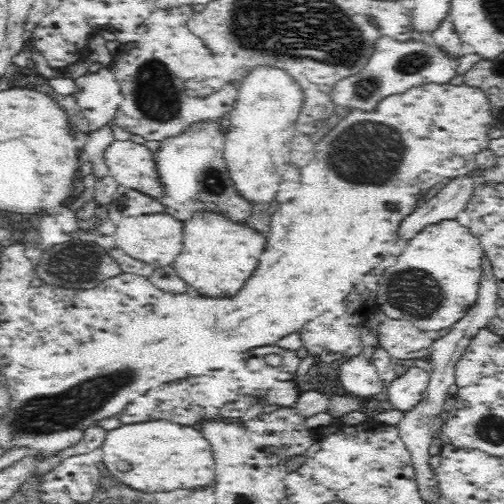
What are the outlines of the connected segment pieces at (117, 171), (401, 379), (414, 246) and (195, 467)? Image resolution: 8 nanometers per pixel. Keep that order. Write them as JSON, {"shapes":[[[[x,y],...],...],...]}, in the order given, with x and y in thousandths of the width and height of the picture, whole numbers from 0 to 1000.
{"shapes":[[[[226,278],[204,300],[214,347],[242,369],[296,389],[317,389],[317,365],[306,345],[304,302],[262,278]]],[[[810,726],[802,744],[786,746],[782,754],[764,762],[770,802],[790,817],[813,813],[837,790],[837,774],[845,770],[845,758],[849,758],[847,736]]],[[[905,435],[841,448],[841,456],[819,468],[794,508],[786,508],[782,528],[762,532],[750,548],[746,583],[734,579],[744,615],[758,615],[770,631],[810,637],[837,657],[887,651],[944,595],[956,490]]],[[[323,831],[246,839],[234,849],[210,855],[200,891],[202,925],[210,925],[218,944],[266,972],[282,972],[282,976],[337,976],[337,972],[353,972],[353,968],[393,972],[409,960],[423,960],[427,952],[417,879],[401,855],[393,855],[381,845],[357,845],[357,839]]]]}

